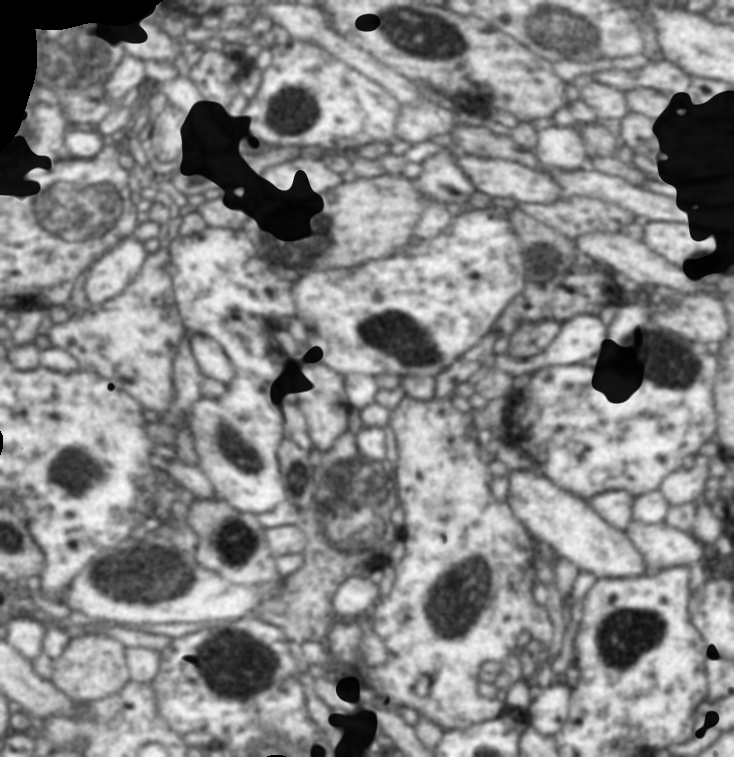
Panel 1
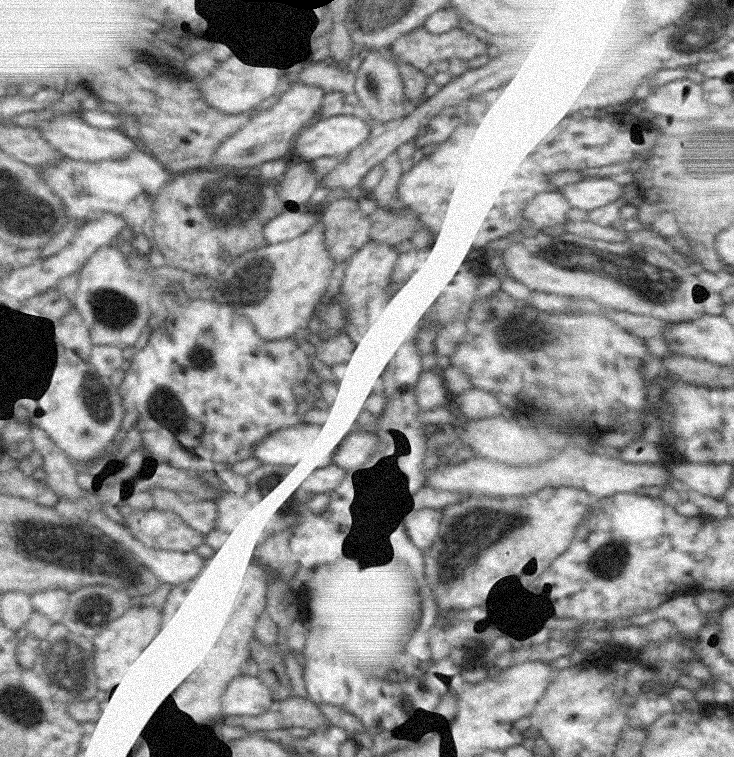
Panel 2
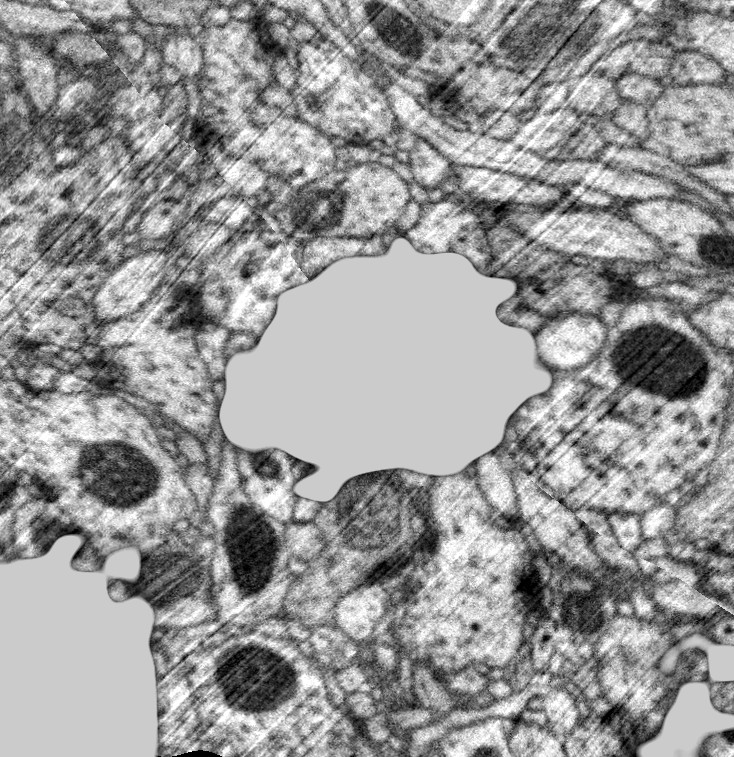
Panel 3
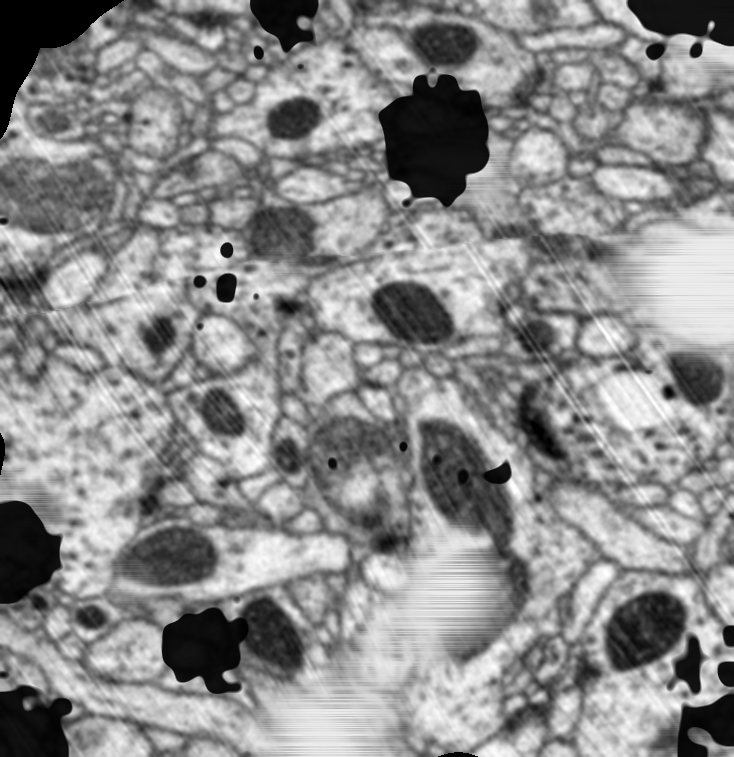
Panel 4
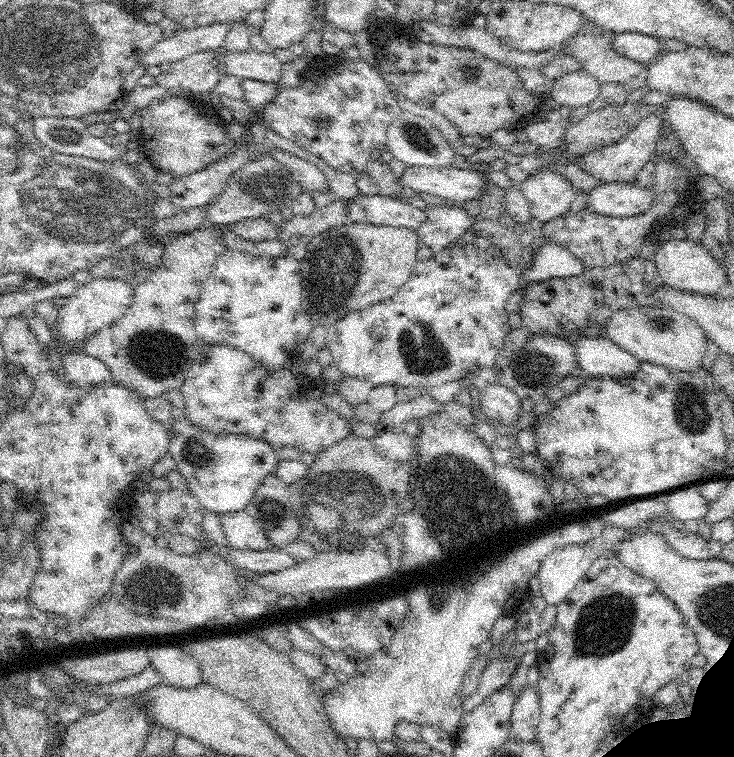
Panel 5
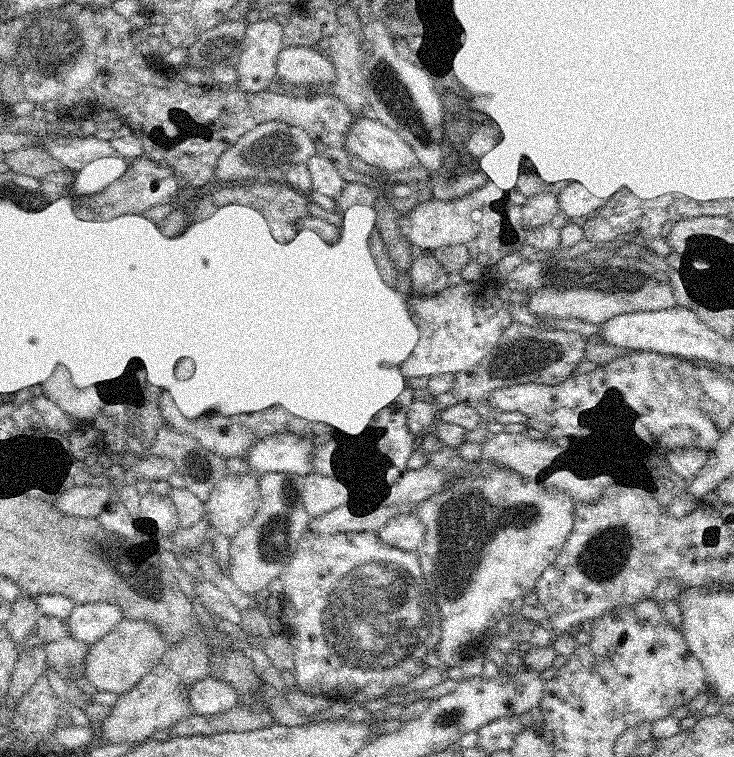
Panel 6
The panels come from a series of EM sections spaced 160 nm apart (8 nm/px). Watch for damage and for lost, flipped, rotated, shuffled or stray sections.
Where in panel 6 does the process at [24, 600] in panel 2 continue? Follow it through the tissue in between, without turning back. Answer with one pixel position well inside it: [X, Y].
[25, 613]

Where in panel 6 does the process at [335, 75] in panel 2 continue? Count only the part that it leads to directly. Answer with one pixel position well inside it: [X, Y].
[299, 66]

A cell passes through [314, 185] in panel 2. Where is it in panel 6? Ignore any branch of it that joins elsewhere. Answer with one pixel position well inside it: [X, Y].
[326, 180]

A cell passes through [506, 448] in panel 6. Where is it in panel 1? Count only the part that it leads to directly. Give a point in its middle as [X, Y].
[665, 546]

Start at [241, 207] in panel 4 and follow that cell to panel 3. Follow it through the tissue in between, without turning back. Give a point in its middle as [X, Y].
[230, 209]

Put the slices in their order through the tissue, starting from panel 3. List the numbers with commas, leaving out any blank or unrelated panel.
3, 1, 4, 5, 6, 2

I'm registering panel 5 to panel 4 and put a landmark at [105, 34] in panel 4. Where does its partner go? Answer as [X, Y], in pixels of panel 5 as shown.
[116, 51]

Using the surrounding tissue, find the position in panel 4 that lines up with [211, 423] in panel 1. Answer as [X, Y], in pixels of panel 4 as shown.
[208, 398]

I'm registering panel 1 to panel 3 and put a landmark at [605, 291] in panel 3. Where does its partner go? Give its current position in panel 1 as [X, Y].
[599, 298]

